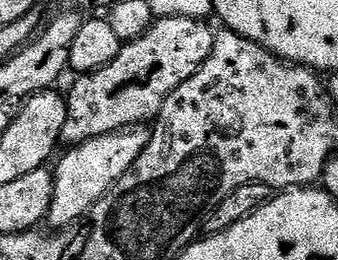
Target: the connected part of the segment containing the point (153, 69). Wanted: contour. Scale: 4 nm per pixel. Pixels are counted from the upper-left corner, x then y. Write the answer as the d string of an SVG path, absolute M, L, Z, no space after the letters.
M162 17L138 39L125 43L110 66L77 75L72 89L66 92L68 117L61 141L68 146L85 144L111 132L131 130L155 121L162 102L210 58L216 41L216 32L210 24L207 19Z

